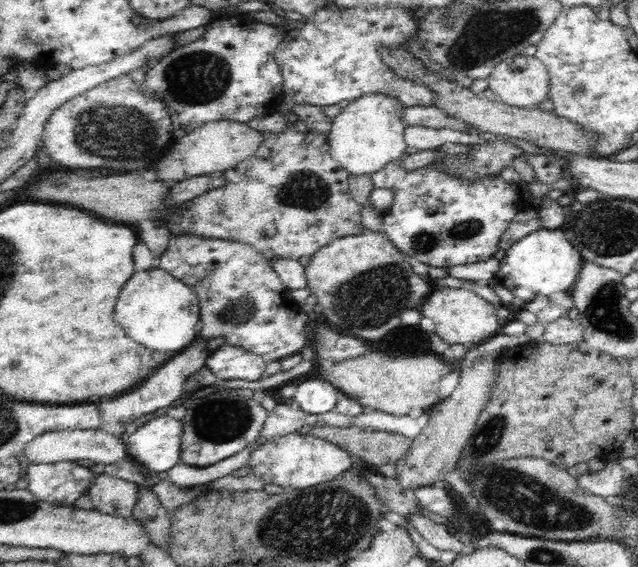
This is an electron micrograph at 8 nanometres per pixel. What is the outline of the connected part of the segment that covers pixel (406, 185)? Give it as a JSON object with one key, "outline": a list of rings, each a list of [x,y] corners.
{"outline":[[[400,155],[396,161],[380,169],[380,172],[370,175],[374,187],[394,191],[394,203],[382,214],[383,231],[392,240],[392,244],[404,255],[416,257],[418,261],[434,267],[456,267],[492,258],[499,250],[498,243],[502,234],[508,229],[514,216],[524,209],[517,185],[504,181],[502,177],[485,178],[482,182],[470,184],[468,180],[448,174],[445,167],[433,162],[408,172],[401,167],[402,158],[403,155]]]}

